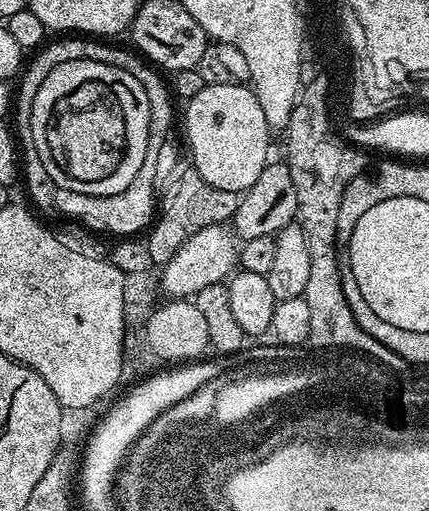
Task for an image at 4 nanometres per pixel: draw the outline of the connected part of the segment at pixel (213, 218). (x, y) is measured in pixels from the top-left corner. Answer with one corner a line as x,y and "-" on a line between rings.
186,168
186,172
166,192
164,189
159,200
159,211
148,229
147,243
154,265
157,266
164,266
185,242
199,234
199,230
232,221
239,203
238,193
219,190
219,186
211,186
211,182
207,182
207,178
203,178
196,168

